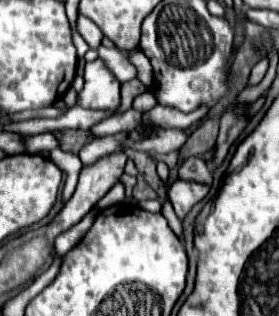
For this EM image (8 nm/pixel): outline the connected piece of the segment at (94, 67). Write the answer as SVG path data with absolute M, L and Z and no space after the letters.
M102 59L86 63L84 89L78 93L78 105L84 109L116 109L120 105L120 81Z

